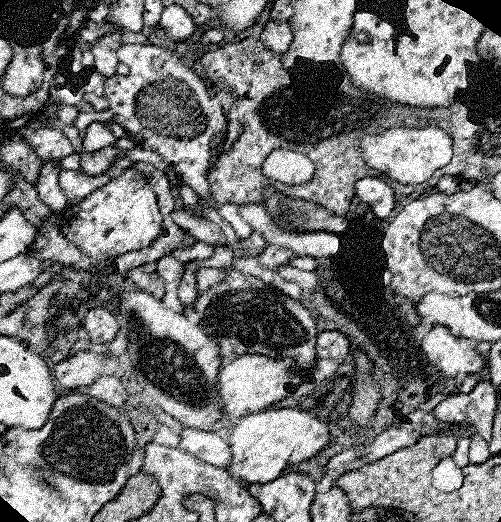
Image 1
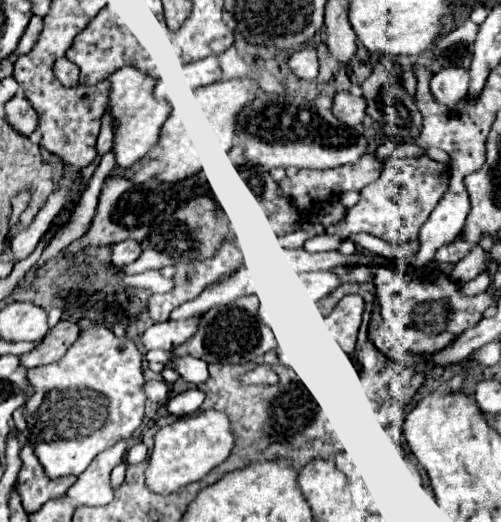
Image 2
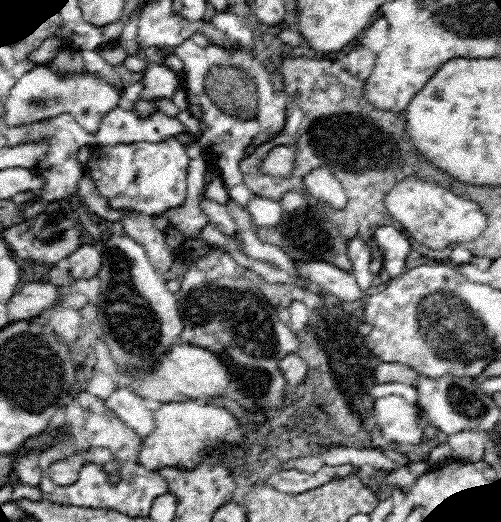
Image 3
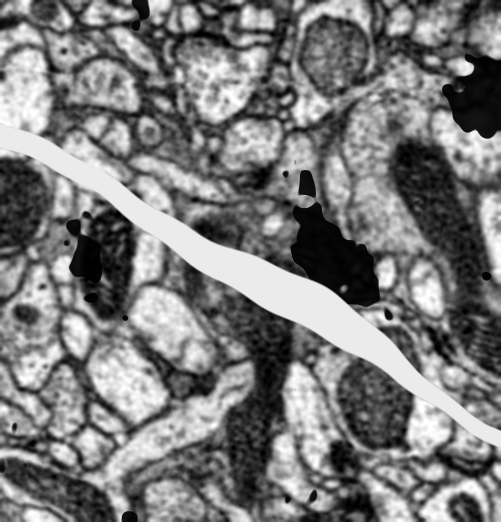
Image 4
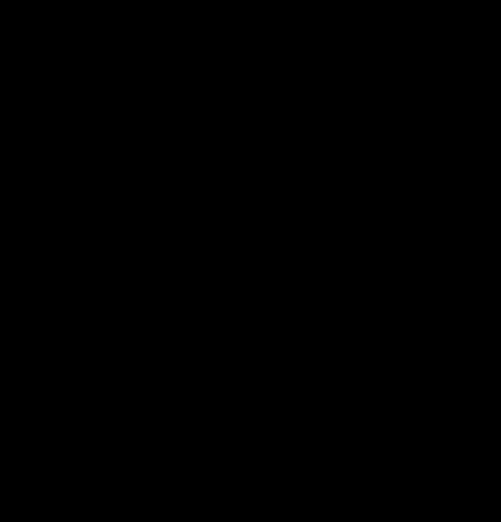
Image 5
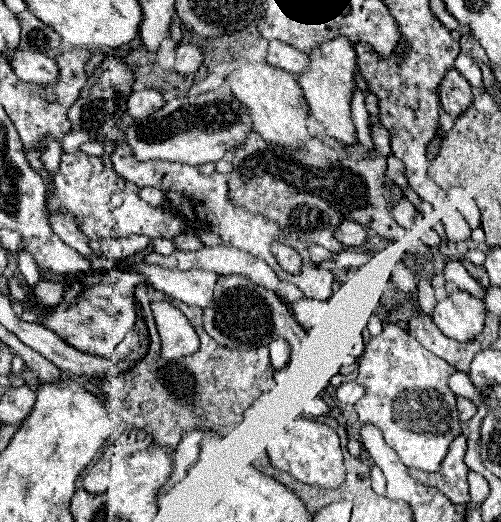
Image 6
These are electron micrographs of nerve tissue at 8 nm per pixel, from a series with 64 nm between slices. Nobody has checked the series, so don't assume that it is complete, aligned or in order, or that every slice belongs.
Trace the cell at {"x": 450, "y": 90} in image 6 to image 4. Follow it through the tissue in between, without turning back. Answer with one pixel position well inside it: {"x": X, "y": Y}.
{"x": 94, "y": 446}

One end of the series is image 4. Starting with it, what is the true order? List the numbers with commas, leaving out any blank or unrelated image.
4, 1, 3, 2, 6

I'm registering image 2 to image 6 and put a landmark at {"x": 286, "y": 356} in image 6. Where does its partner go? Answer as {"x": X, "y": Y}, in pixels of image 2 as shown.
{"x": 189, "y": 377}

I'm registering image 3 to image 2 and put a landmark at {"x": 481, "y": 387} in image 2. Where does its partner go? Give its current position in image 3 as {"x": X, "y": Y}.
{"x": 269, "y": 12}

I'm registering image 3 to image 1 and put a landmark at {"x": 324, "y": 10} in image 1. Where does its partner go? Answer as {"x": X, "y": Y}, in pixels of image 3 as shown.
{"x": 411, "y": 55}

